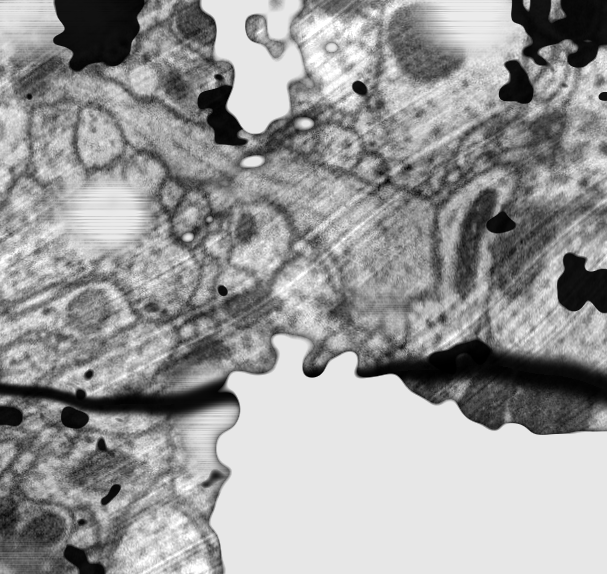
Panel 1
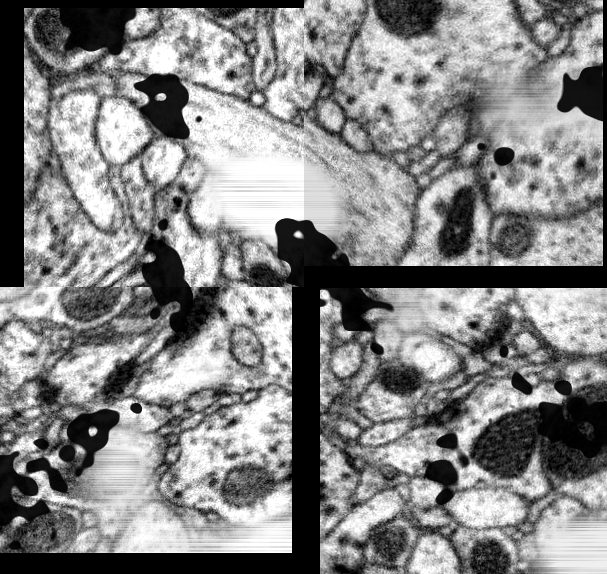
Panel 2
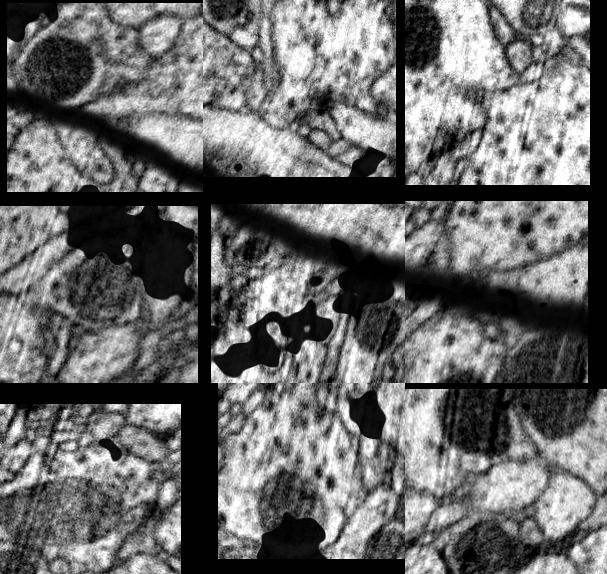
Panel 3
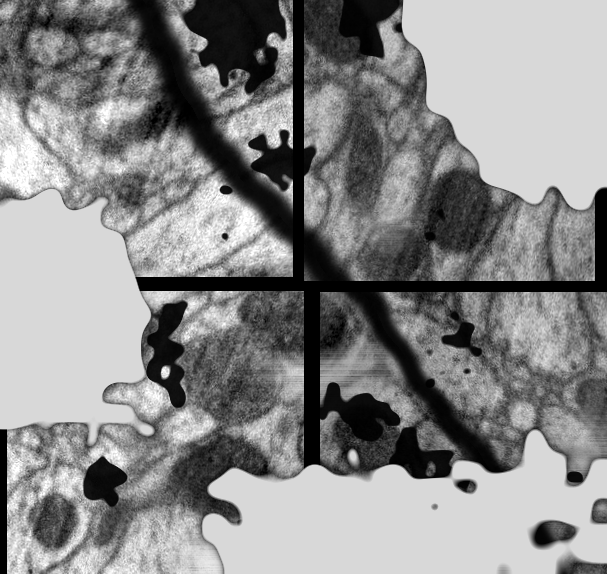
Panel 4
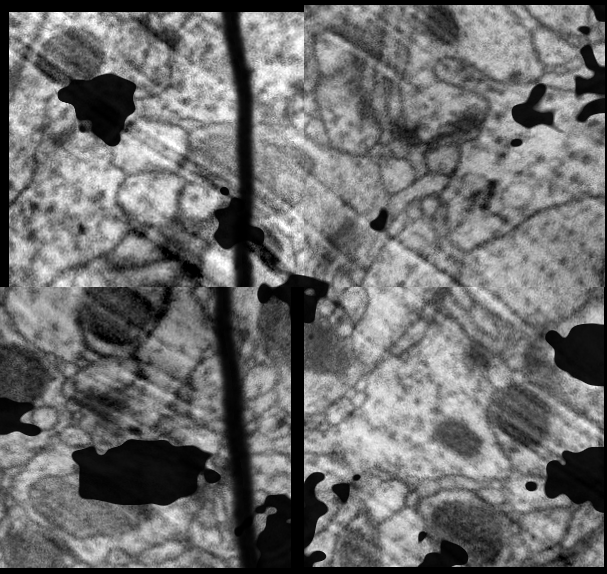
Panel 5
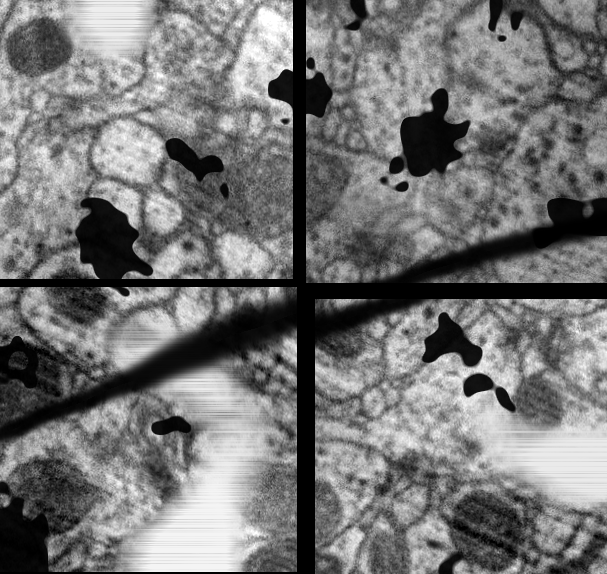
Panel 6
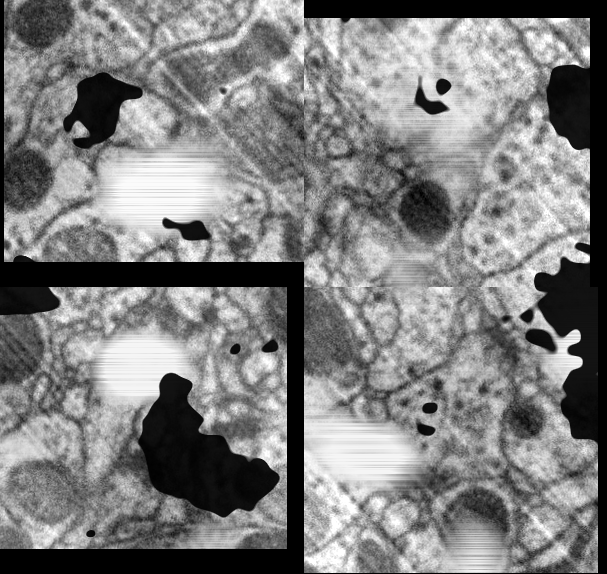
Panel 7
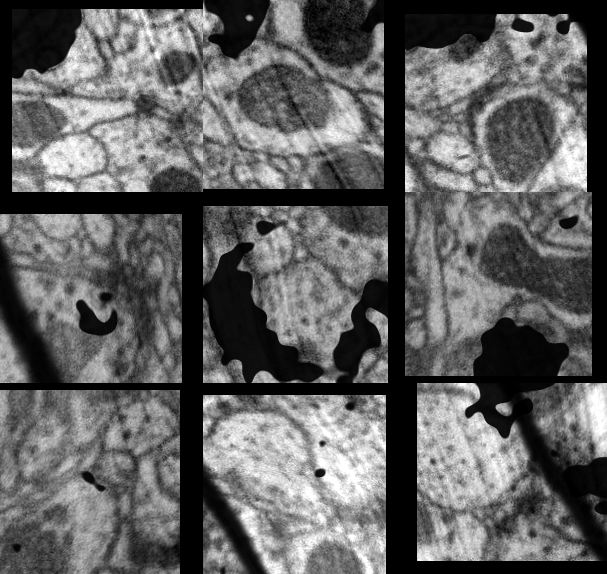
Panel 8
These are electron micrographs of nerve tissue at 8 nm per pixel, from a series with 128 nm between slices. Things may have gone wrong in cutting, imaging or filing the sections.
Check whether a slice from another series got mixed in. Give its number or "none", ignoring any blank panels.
4

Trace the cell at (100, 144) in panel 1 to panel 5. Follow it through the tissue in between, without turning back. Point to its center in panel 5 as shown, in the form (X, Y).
(148, 147)

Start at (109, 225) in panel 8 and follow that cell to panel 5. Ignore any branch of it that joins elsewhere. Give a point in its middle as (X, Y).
(259, 381)

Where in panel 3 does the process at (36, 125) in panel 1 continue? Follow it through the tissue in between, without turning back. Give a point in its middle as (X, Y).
(197, 76)

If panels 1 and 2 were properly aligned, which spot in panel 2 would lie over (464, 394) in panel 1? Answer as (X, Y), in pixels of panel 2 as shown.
(491, 427)

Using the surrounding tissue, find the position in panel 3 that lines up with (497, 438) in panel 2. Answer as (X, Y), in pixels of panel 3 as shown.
(467, 402)

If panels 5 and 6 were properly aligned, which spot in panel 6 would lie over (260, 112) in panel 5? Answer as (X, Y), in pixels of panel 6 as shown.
(274, 105)

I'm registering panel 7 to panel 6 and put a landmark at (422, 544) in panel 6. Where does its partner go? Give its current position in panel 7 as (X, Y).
(409, 552)

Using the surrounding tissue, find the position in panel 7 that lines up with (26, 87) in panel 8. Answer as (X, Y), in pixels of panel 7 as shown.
(195, 29)

